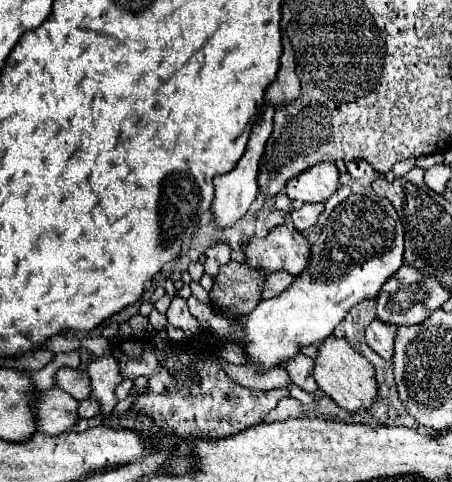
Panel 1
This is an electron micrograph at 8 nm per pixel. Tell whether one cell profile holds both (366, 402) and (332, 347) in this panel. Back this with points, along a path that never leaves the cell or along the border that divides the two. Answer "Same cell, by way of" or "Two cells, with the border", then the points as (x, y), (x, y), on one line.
Same cell, by way of (366, 401), (359, 393), (346, 358)

